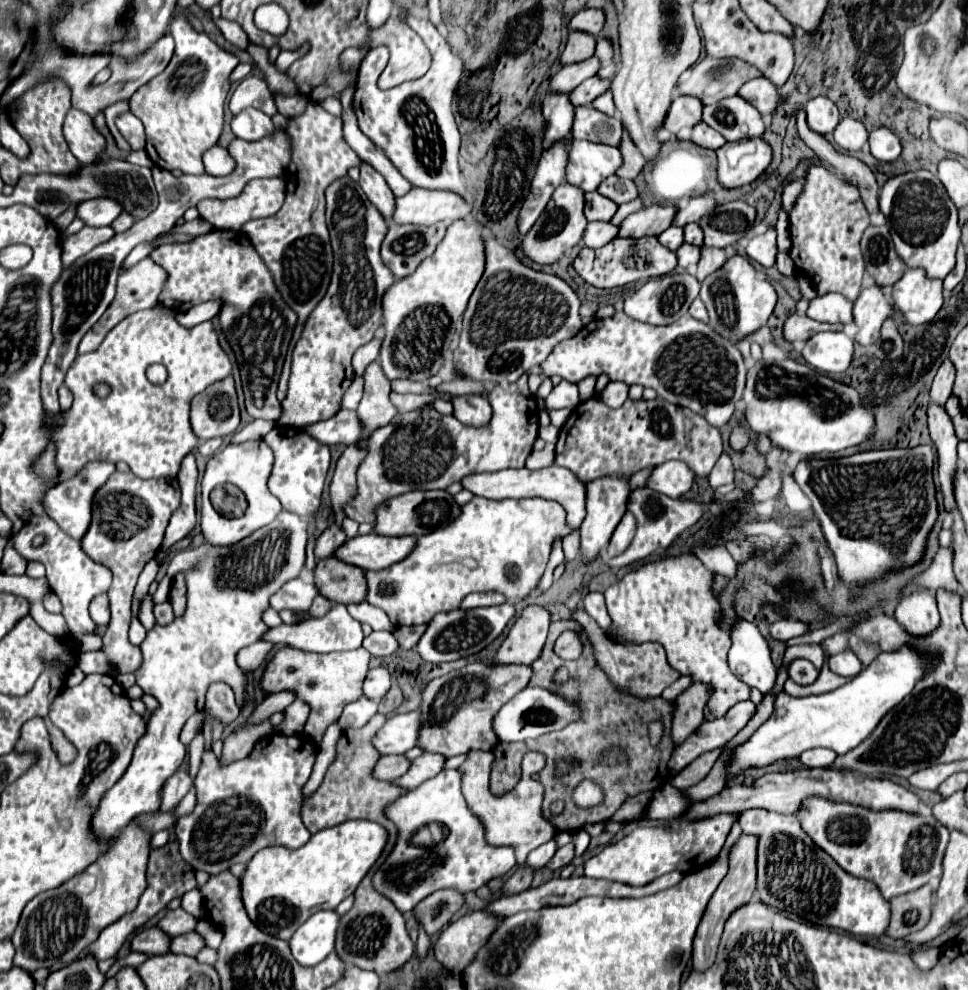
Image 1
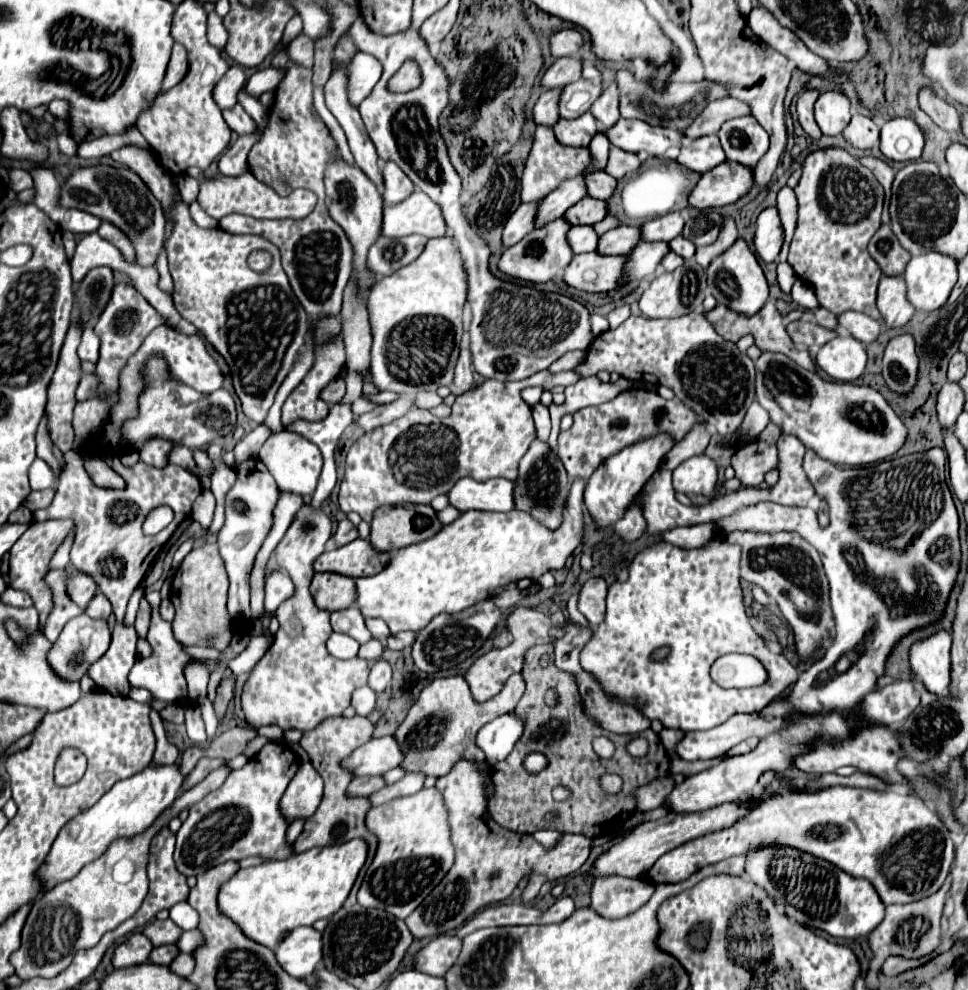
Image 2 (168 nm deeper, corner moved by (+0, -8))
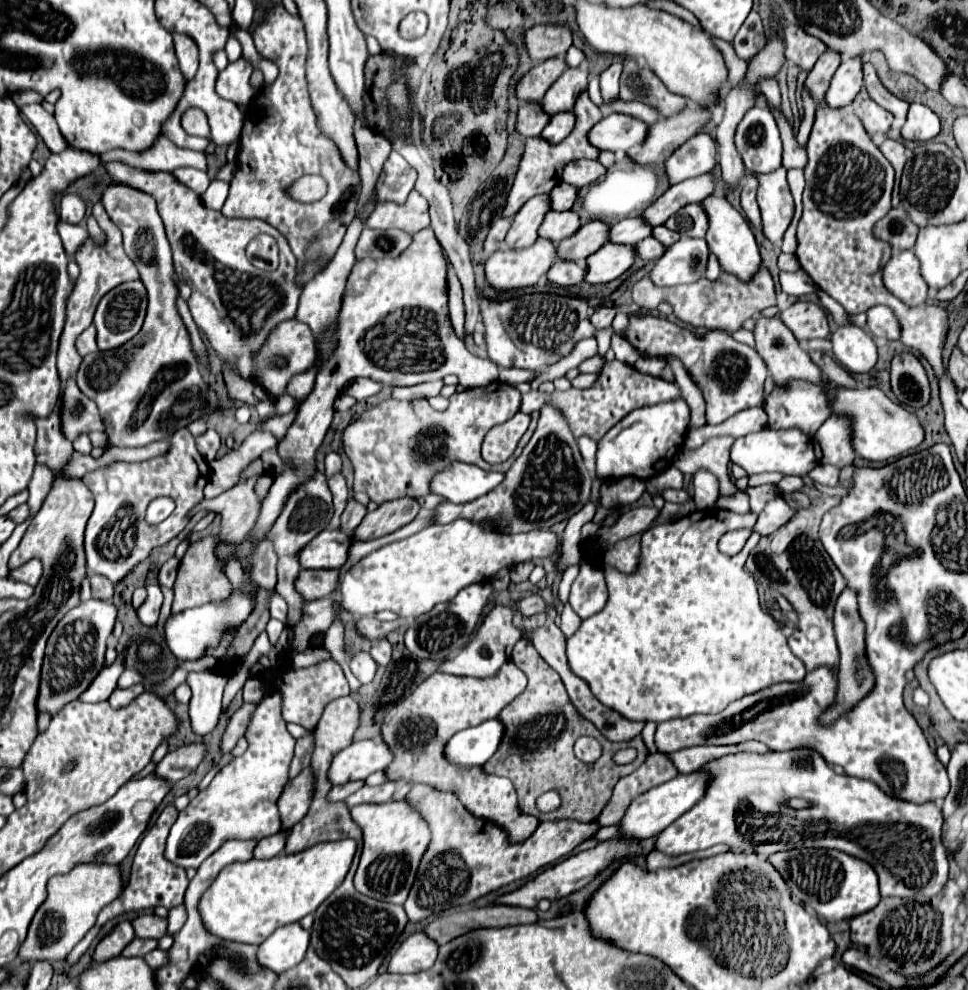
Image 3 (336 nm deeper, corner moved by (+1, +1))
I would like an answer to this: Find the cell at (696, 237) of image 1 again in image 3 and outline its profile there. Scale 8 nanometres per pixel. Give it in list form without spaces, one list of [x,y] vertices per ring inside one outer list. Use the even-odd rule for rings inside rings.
[[[659,225],[659,227],[655,227],[653,229],[653,237],[661,243],[661,245],[665,245],[665,247],[669,247],[669,245],[673,245],[675,241],[679,241],[679,233],[675,233],[675,231],[669,231],[665,225]]]

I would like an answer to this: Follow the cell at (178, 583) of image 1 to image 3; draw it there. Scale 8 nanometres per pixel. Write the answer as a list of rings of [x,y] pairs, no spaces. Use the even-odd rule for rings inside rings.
[[[213,535],[203,537],[199,541],[195,541],[189,547],[189,551],[185,553],[185,557],[181,559],[177,581],[173,585],[175,601],[173,601],[171,613],[181,613],[185,609],[199,607],[199,605],[205,605],[205,603],[211,603],[211,601],[221,601],[227,595],[231,595],[233,587],[229,583],[229,579],[225,577],[225,573],[219,569],[219,561],[215,557],[215,545],[217,545],[217,539]]]

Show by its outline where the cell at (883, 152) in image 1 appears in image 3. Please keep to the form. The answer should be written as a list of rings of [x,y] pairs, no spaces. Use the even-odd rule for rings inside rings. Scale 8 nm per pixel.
[[[911,103],[905,125],[901,127],[901,135],[907,141],[931,141],[941,131],[939,117],[921,103]]]

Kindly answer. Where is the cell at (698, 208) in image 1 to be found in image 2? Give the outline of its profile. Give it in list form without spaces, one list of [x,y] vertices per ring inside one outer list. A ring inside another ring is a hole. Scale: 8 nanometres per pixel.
[[[670,212],[662,218],[648,220],[642,224],[642,240],[644,242],[670,242],[672,238],[680,236],[684,230],[684,214],[682,212]]]

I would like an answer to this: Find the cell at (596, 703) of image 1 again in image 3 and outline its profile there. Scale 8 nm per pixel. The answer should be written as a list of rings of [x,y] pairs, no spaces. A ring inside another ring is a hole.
[[[521,639],[513,647],[511,659],[527,675],[529,685],[513,703],[509,703],[499,713],[505,727],[503,741],[499,743],[499,749],[495,751],[491,761],[487,761],[481,769],[489,775],[501,775],[511,779],[523,813],[535,815],[539,821],[547,821],[555,817],[577,819],[585,823],[595,821],[601,809],[607,805],[615,783],[621,777],[633,773],[647,759],[647,749],[641,737],[635,737],[627,743],[607,741],[593,723],[589,723],[575,711],[565,691],[565,685],[561,683],[559,673],[555,673],[555,669],[551,669],[547,661],[539,657],[539,653],[535,653],[535,647],[529,641]],[[581,735],[591,735],[603,745],[603,755],[595,763],[583,763],[575,757],[573,743]],[[625,747],[635,747],[637,759],[635,763],[629,763],[629,765],[617,765],[613,761],[613,755]],[[549,789],[555,789],[561,795],[561,807],[553,813],[541,813],[537,811],[537,797]]]

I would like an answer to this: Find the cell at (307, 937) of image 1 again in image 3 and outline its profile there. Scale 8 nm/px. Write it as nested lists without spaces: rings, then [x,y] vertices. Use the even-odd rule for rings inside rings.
[[[299,923],[283,925],[267,937],[257,949],[259,965],[271,969],[273,973],[283,973],[295,967],[309,947],[309,931],[305,931]]]

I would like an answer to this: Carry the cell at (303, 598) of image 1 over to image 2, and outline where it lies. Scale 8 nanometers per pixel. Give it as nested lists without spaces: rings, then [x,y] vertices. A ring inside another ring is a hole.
[[[272,572],[266,582],[266,612],[276,612],[282,602],[292,598],[294,586],[286,572]]]

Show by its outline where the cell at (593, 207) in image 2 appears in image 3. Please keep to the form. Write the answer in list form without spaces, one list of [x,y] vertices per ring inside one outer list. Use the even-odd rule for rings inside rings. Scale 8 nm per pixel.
[[[565,183],[555,185],[555,189],[549,191],[549,199],[551,199],[551,209],[553,211],[567,211],[573,207],[575,199],[577,199],[577,189]]]

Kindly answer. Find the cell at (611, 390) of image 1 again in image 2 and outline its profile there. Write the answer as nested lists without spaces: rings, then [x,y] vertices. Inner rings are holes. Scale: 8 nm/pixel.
[[[596,376],[590,378],[582,378],[572,386],[564,388],[564,396],[566,402],[563,405],[552,403],[549,406],[552,429],[548,439],[548,444],[552,451],[557,450],[557,440],[560,433],[560,422],[565,414],[574,414],[580,408],[586,406],[600,406],[604,402],[610,402],[612,398],[616,398],[616,394],[622,394],[624,390],[630,390],[632,382],[618,378],[616,382],[608,382],[602,384]]]

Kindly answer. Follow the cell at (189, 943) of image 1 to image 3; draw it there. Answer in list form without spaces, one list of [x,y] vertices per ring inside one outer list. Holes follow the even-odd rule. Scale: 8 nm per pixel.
[[[133,939],[125,949],[123,949],[123,957],[143,957],[149,951],[153,951],[157,947],[155,939]]]

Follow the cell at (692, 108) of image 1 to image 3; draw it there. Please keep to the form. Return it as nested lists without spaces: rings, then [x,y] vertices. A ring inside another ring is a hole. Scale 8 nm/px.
[[[619,113],[605,115],[597,125],[593,125],[587,133],[587,139],[591,145],[595,145],[599,151],[627,151],[629,147],[637,147],[647,137],[647,125],[635,117],[625,117]]]

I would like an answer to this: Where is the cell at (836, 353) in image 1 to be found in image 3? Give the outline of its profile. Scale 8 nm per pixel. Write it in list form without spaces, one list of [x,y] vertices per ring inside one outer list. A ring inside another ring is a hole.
[[[839,327],[833,337],[833,357],[851,373],[867,373],[877,363],[873,337],[861,327]]]

